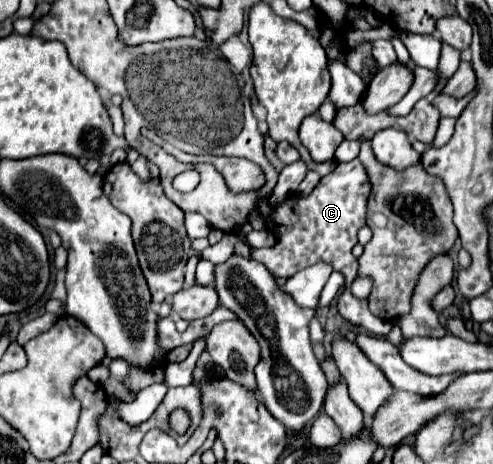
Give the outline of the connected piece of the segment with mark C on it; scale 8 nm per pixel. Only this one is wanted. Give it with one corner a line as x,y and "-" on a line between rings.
355,158
347,164
337,164
337,168
327,174
325,178
321,178
321,182
315,186
315,190
309,194
309,196
289,196
287,200
271,206
269,198
271,198
271,192
267,196
263,196
263,200
259,200
259,216
263,218
265,226
269,232
275,234
277,238
277,244
273,248
259,248
259,250
251,250
251,256
263,264
267,264
267,268
271,270
271,274
275,274
277,278
281,280
287,280
291,278
295,272
307,268
307,266
313,266
317,262
327,262
333,266
333,270
341,272
345,276
345,286
343,286
343,292
339,296
339,302
337,302
337,310
339,310
339,316
347,322
351,322
353,326
363,326
367,332
373,332
375,336
387,336
391,332
391,322
385,322
385,320
379,320
377,316
373,316
367,308
367,300
361,300
361,298
355,298
351,294
351,284
353,280
357,278
357,260
353,258
351,254
351,248
357,244
357,230
361,226
365,226
367,222
367,200
371,196
371,182
369,182
369,176
363,168
363,164

